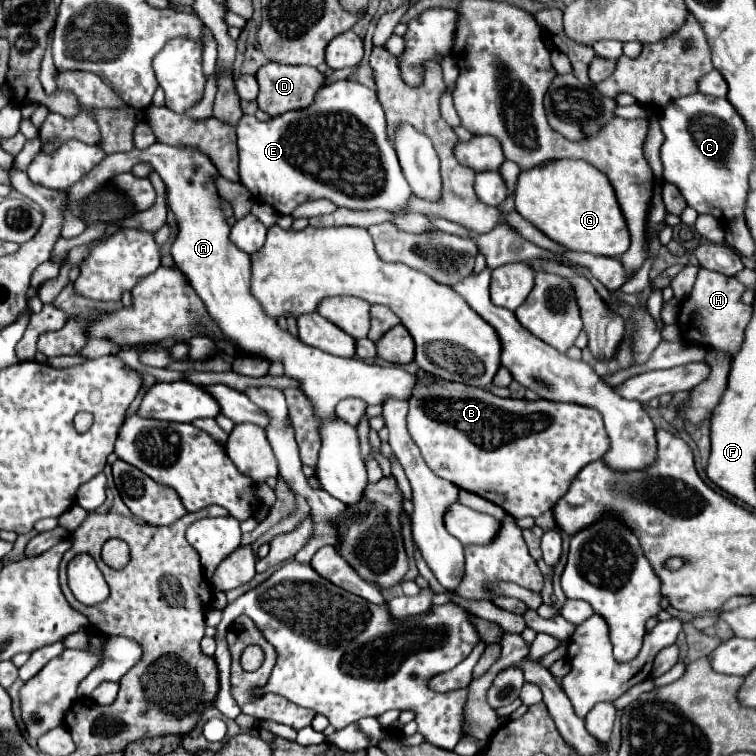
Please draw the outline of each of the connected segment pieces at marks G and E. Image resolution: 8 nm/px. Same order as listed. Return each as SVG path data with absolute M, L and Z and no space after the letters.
M552 160L518 176L516 210L560 246L594 256L622 256L630 248L630 232L608 176L582 160Z
M338 80L330 86L324 86L310 108L286 112L268 122L260 122L256 120L256 116L244 114L236 124L236 132L240 152L240 182L252 192L258 202L270 204L278 214L292 214L296 206L308 200L326 198L336 206L350 210L384 208L394 214L392 222L408 232L424 232L432 228L428 222L430 218L422 214L402 212L402 206L406 206L412 190L400 170L396 152L388 140L386 118L376 98L376 92L358 82Z

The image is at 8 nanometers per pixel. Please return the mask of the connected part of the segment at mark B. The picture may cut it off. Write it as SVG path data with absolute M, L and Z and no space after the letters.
M418 378L420 386L416 386L416 394L412 394L410 402L410 412L408 412L408 432L412 436L412 440L416 442L416 446L422 452L422 458L426 460L426 464L430 466L432 472L436 472L440 478L450 480L452 484L456 484L458 488L478 494L490 502L494 502L496 506L500 506L506 514L514 516L514 518L524 518L524 516L532 516L538 518L540 514L544 514L546 510L550 510L560 496L566 494L570 482L576 478L576 474L590 462L602 458L608 452L608 434L604 430L604 422L602 416L592 410L592 408L584 408L578 404L562 404L562 402L548 402L548 400L514 400L514 398L500 398L496 394L492 394L490 390L482 390L482 388L472 388L468 384L462 382L448 382L442 378Z

